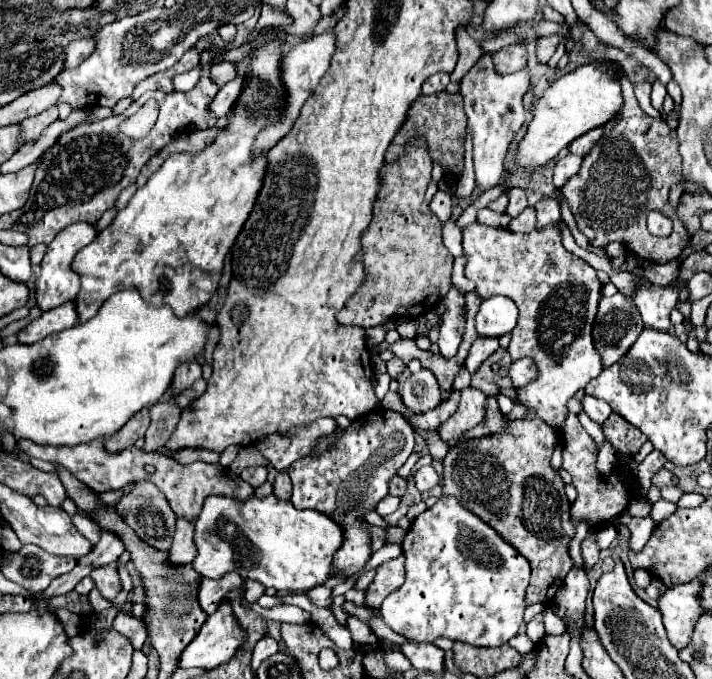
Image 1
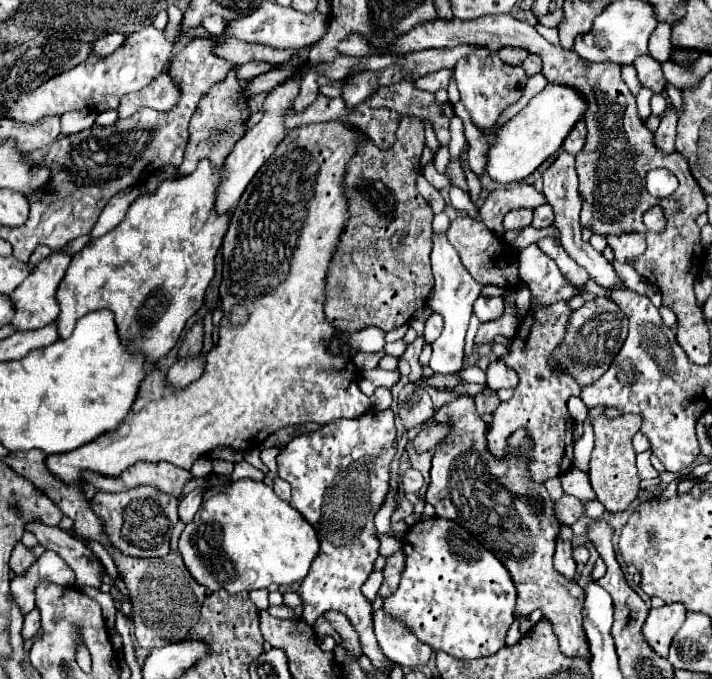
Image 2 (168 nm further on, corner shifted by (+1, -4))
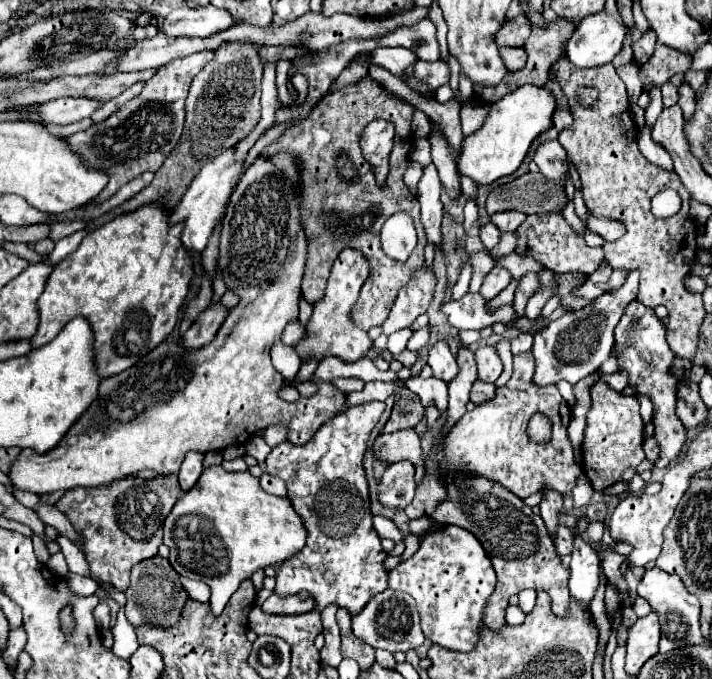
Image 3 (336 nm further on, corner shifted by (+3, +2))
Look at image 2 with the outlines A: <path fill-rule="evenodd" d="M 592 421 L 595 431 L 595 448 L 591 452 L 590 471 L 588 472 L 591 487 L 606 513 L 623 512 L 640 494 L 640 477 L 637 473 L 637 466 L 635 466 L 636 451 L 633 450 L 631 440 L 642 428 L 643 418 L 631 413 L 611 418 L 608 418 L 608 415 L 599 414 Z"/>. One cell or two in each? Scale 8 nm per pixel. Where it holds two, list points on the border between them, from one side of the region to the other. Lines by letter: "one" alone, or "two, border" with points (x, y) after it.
A: one

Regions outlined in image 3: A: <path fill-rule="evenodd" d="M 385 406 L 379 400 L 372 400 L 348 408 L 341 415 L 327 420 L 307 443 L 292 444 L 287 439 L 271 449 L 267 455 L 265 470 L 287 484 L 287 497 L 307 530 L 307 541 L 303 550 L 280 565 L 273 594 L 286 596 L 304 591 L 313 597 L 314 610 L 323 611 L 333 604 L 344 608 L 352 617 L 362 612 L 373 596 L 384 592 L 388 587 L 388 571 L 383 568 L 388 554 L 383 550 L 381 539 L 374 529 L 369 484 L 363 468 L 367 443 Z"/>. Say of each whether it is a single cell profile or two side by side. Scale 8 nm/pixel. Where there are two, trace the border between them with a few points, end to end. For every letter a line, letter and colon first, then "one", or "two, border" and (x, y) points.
A: one

